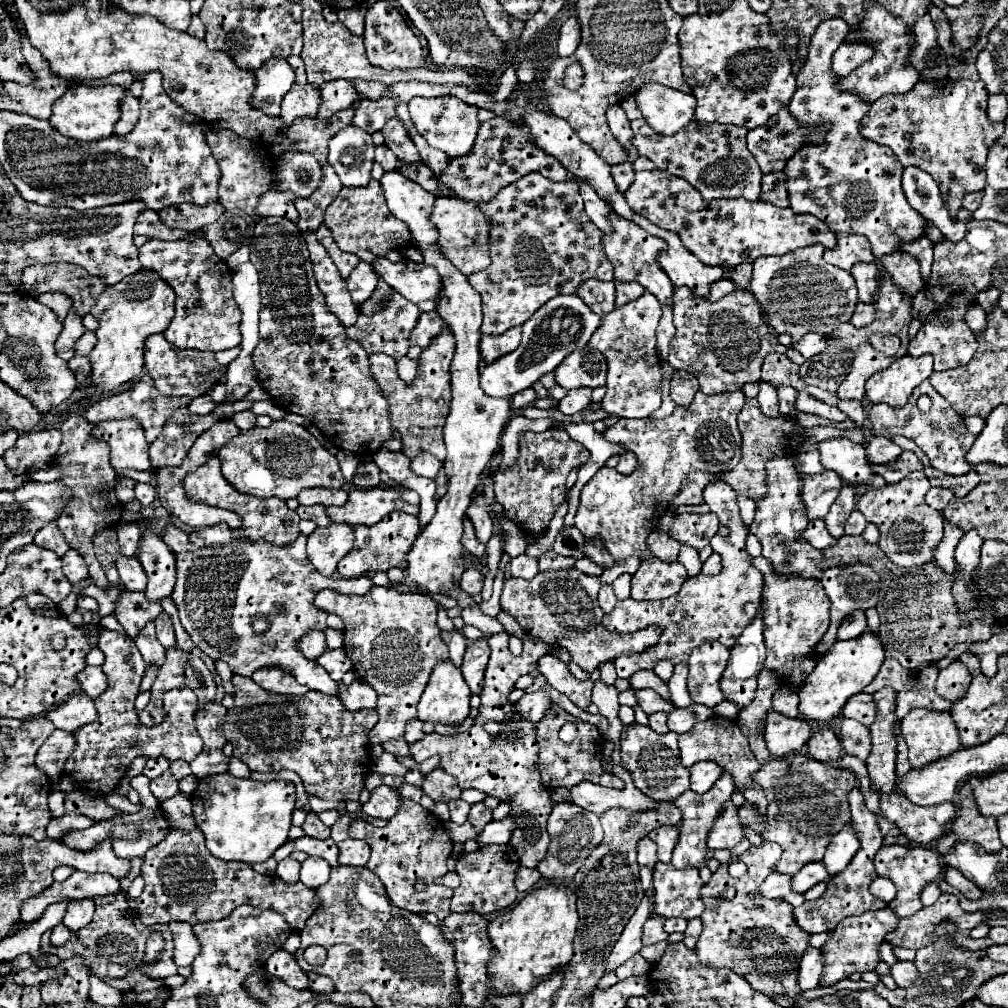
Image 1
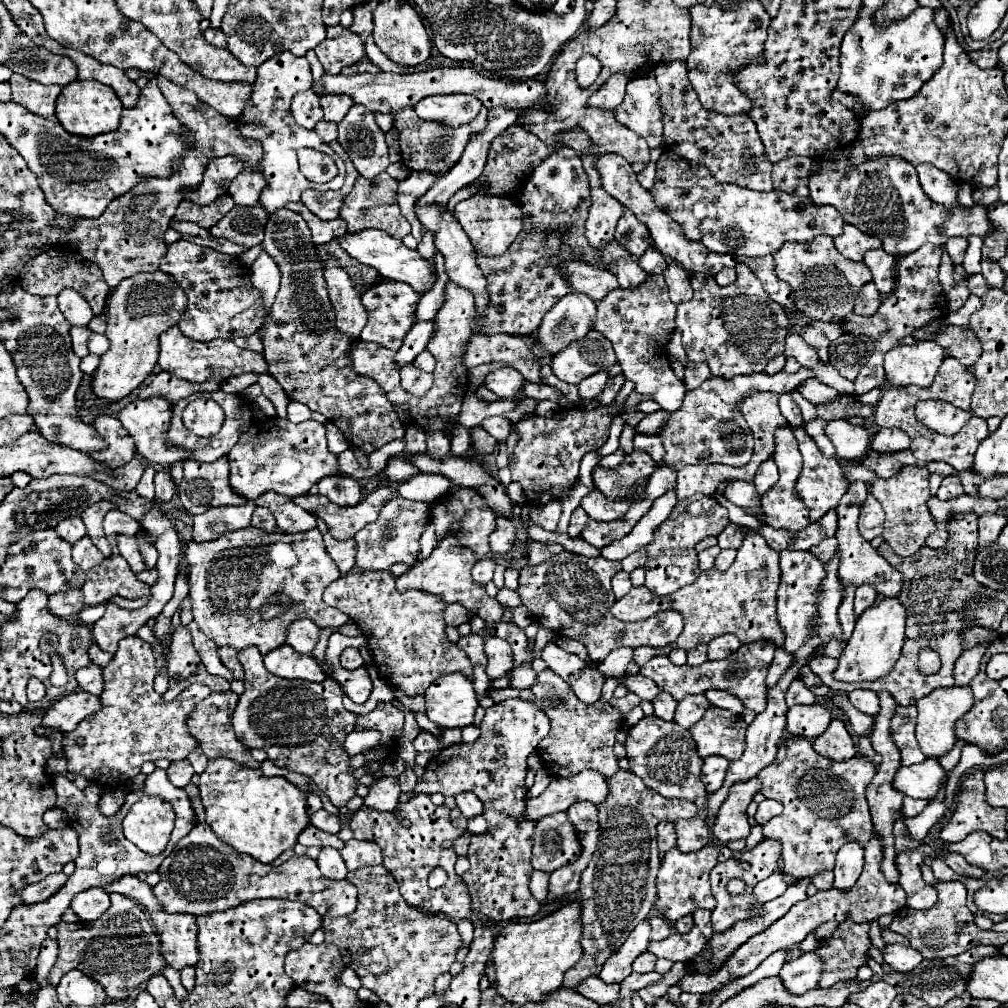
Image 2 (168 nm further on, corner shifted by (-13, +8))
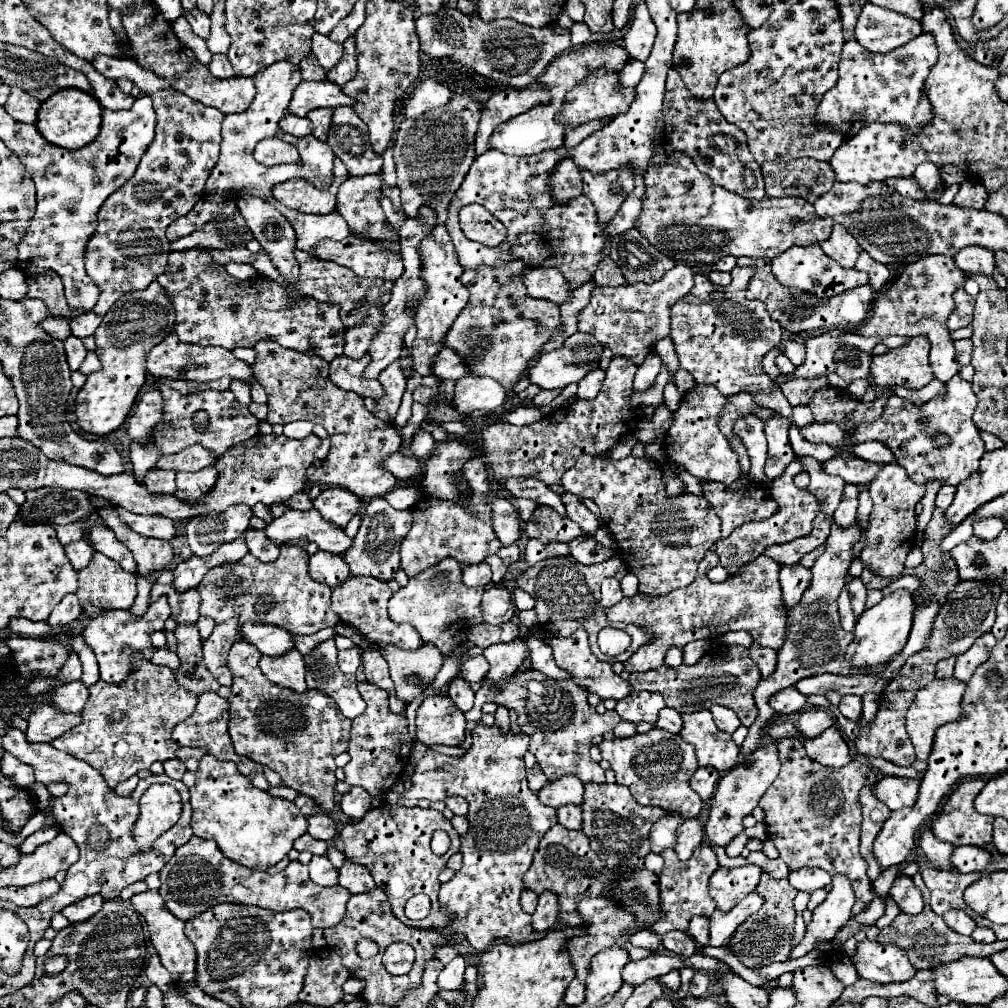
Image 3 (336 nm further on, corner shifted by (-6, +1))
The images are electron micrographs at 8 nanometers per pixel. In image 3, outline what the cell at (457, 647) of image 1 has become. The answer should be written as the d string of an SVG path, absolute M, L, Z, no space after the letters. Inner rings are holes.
M475 656L475 658L469 658L461 670L467 682L481 682L489 672L489 662L483 656Z

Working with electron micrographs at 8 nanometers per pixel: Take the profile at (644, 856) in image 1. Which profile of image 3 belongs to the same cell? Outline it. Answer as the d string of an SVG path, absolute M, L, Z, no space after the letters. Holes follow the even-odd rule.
M667 812L665 816L661 816L661 818L653 824L653 828L651 828L651 832L649 832L651 852L661 854L661 852L667 850L667 848L675 848L675 840L677 840L675 830L677 830L677 826L681 826L683 822L685 822L685 820L683 820L683 816L681 816L679 812Z

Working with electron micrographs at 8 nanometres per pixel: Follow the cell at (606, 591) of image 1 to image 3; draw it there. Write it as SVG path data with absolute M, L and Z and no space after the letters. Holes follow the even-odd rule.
M605 578L601 584L601 606L611 608L613 604L621 602L621 598L623 598L623 592L621 592L619 580L617 578Z

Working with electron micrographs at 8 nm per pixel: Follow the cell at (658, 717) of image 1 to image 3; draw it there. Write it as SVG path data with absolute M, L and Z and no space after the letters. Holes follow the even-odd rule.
M631 690L631 694L625 700L617 702L617 714L627 720L627 722L651 722L655 724L657 720L657 712L665 706L663 696L655 694L655 692L635 692Z

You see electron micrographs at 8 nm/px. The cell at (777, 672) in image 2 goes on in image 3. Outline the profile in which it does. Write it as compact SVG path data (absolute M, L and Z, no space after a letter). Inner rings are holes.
M753 644L753 646L749 648L749 656L751 656L751 660L759 666L763 678L767 678L767 676L775 670L777 652L775 652L773 648L763 648L763 646L759 646L759 644Z

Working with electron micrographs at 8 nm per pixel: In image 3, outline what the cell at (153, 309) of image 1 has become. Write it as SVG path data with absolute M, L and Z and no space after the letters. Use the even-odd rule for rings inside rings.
M151 282L141 292L129 292L111 306L101 326L95 330L95 354L99 356L101 370L87 376L87 382L75 400L77 424L81 430L95 436L105 436L125 422L145 382L145 358L155 344L173 332L173 324L173 304L167 300L167 294L157 282Z

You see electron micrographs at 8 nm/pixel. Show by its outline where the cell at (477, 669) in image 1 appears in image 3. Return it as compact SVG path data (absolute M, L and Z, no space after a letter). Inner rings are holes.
M521 638L507 642L507 644L493 644L483 650L483 656L491 664L491 670L487 674L489 680L505 680L511 674L517 672L517 668L527 658L527 646Z

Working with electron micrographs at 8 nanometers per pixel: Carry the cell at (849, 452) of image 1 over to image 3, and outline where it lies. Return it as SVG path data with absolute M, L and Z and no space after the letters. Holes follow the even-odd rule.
M811 422L805 428L799 428L803 438L813 442L813 444L829 444L829 446L845 446L847 444L847 434L831 422Z

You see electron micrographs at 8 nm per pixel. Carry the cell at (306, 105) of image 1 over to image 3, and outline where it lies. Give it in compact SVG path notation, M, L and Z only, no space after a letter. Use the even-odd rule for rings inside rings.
M283 116L283 120L279 122L281 130L287 134L293 134L297 138L309 136L311 134L311 124L307 124L307 118L297 118L297 116Z

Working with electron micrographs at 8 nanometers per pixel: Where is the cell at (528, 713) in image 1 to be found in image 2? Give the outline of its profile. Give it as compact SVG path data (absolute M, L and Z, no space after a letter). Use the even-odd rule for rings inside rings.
M516 697L488 708L479 728L481 734L474 742L450 745L432 757L414 791L410 795L400 795L400 801L408 801L414 793L476 793L484 803L482 815L488 821L488 833L472 839L468 849L470 871L462 875L462 881L470 889L472 909L492 921L532 917L538 913L540 903L528 889L528 881L534 871L530 863L534 823L522 823L524 797L528 793L524 777L526 757L536 749L538 741L548 735L550 719L536 703Z

